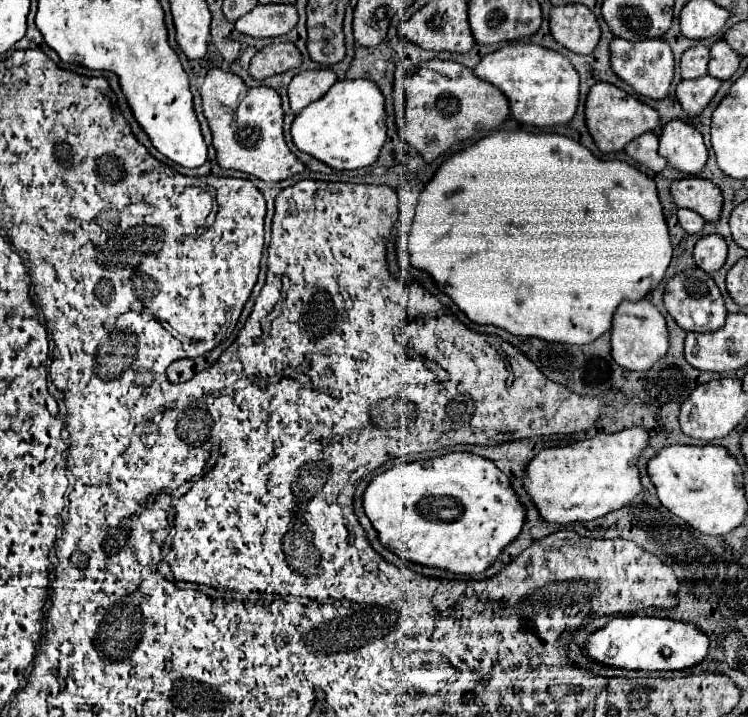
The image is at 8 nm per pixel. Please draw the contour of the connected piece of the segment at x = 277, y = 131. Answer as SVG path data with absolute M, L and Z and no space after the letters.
M209 69L199 93L203 99L203 113L213 133L217 161L223 169L235 169L267 183L305 171L305 165L289 151L283 139L283 109L275 89L265 85L247 87L243 79L231 71Z

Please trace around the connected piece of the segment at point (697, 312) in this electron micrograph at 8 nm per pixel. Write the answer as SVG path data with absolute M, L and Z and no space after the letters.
M699 267L687 269L677 273L675 277L671 277L665 285L665 295L663 295L663 303L667 313L675 319L677 325L681 325L685 331L695 331L695 333L709 333L713 329L719 329L725 323L727 317L727 309L721 297L719 287L715 285L715 281L711 279L709 273L705 273Z

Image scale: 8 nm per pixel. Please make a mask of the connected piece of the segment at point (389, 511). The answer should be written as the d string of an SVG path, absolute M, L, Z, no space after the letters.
M447 453L427 461L395 465L373 477L363 493L363 511L375 527L381 545L393 549L405 561L419 563L451 573L481 573L499 557L499 553L521 533L525 509L505 473L493 461L473 453Z

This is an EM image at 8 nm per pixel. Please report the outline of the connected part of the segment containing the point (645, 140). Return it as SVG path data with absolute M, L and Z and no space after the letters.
M643 133L635 137L635 141L629 141L625 145L625 153L637 163L659 173L667 165L667 161L657 153L657 145L659 145L659 139L653 133Z

